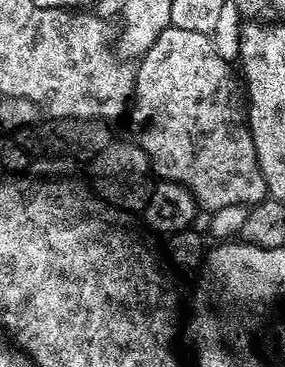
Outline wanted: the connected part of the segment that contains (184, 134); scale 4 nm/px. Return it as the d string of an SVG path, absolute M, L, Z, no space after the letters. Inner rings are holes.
M173 25L164 29L158 39L154 39L152 46L142 54L139 61L130 118L132 129L136 132L135 144L141 145L146 151L155 176L165 181L183 182L208 211L231 205L249 206L265 200L269 196L268 184L262 175L248 126L246 93L233 62L218 55L214 43L210 43L206 35L198 35L198 31L186 31Z

